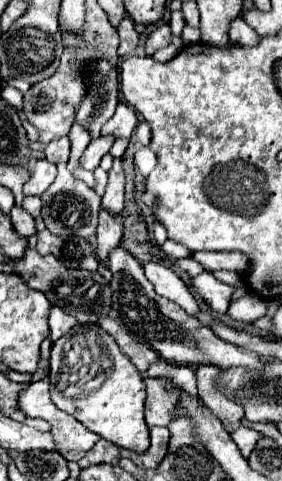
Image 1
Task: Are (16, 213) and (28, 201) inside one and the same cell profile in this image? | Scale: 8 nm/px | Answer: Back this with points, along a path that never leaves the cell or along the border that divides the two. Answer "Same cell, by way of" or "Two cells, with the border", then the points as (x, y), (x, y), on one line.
Two cells, with the border (22, 206), (34, 218), (35, 226), (38, 231)

